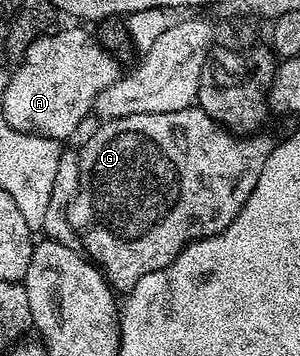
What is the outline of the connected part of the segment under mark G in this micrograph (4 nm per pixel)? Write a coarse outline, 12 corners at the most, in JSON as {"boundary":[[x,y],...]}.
{"boundary":[[200,106],[104,121],[68,205],[118,293],[218,236],[274,141]]}

